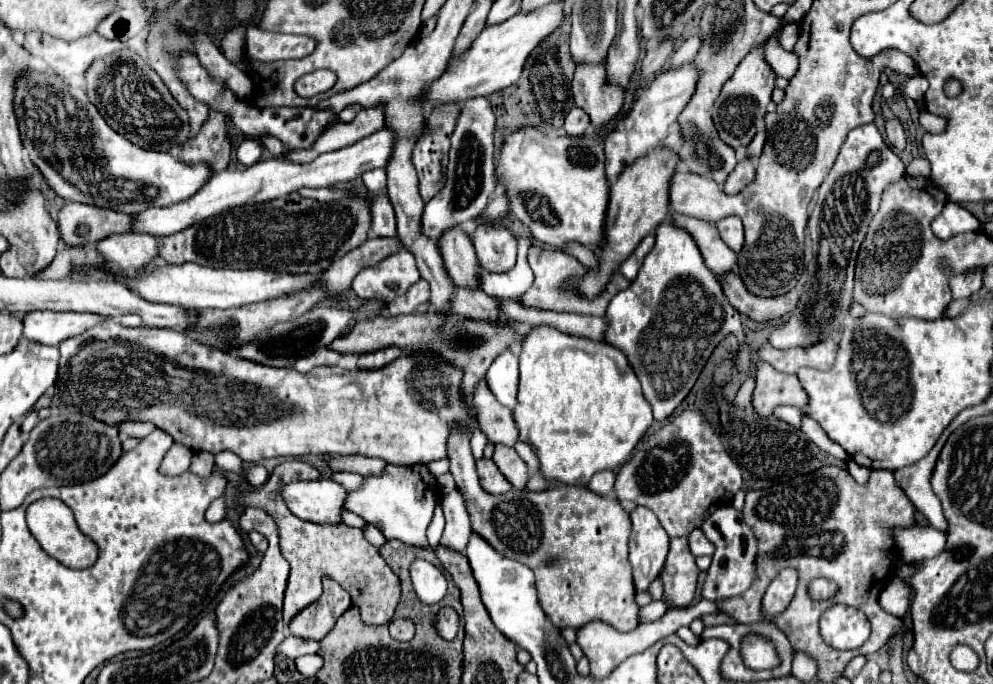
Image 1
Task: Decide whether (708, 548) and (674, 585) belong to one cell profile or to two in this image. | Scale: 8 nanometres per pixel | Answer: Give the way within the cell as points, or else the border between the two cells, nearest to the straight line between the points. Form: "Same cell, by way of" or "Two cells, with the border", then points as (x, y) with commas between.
Two cells, with the border (688, 537), (689, 548), (691, 549), (693, 556), (696, 557)

